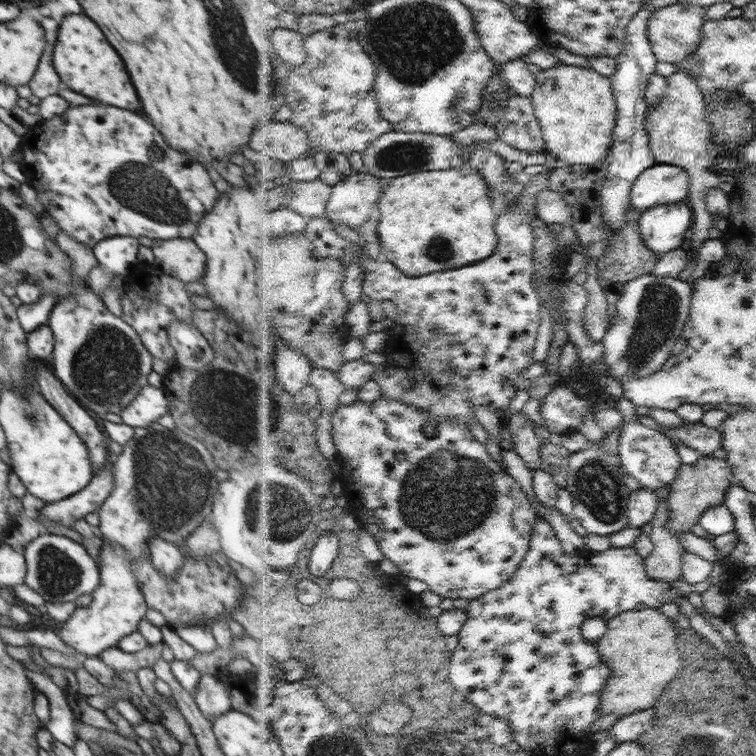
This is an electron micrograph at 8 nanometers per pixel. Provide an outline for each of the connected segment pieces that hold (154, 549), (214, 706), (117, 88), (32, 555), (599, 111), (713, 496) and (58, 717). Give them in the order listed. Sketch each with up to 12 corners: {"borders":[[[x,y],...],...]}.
{"borders":[[[150,538],[152,564],[160,575],[172,577],[186,560],[178,545]],[[203,674],[193,694],[210,722],[231,709],[214,675]],[[84,14],[62,20],[54,66],[78,94],[136,110],[122,58]],[[45,534],[23,549],[25,583],[48,602],[100,584],[80,543]],[[506,63],[533,97],[550,156],[594,165],[619,121],[612,76]],[[724,459],[686,464],[668,504],[672,534],[724,503],[736,479]],[[23,667],[28,680],[49,700],[44,727],[73,748],[76,718],[64,690],[41,671]]]}

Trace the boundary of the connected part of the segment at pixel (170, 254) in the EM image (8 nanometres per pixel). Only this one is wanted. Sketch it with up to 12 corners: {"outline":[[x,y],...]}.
{"outline":[[190,238],[154,239],[155,263],[200,282],[206,253]]}

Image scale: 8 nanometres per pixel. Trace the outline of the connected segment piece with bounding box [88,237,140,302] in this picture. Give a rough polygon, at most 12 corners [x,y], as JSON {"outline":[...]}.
{"outline":[[112,237],[93,246],[89,287],[103,301],[114,276],[133,276],[140,243]]}

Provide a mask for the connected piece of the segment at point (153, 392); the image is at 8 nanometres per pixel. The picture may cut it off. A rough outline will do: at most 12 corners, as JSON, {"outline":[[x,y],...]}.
{"outline":[[146,385],[119,415],[148,426],[168,412],[162,388]]}

